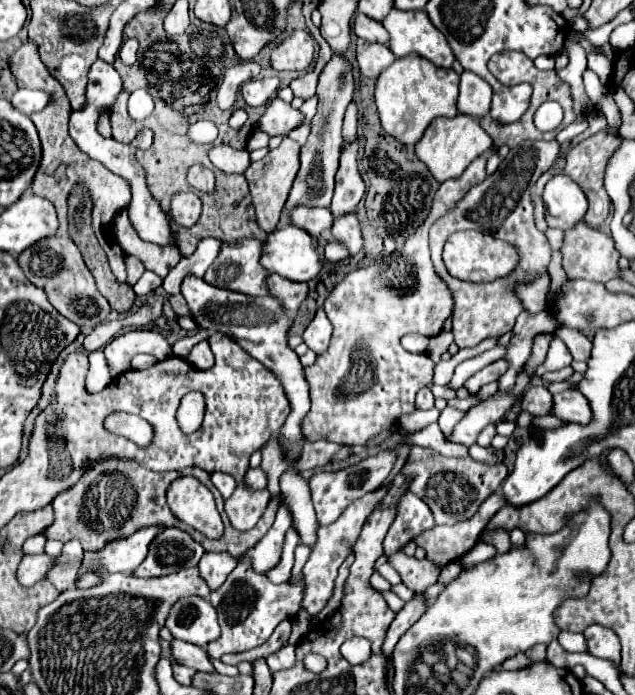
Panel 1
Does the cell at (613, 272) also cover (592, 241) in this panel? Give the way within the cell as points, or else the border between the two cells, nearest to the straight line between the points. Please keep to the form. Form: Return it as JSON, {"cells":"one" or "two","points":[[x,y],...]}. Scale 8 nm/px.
{"cells":"one","points":[[598,257]]}

